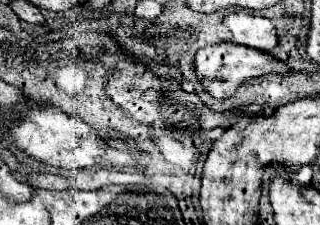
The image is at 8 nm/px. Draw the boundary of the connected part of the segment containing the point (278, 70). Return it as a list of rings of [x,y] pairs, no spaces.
[[[222,42],[222,44],[214,44],[214,46],[206,46],[206,48],[198,50],[194,56],[194,70],[196,70],[204,90],[212,98],[226,100],[226,98],[234,96],[238,92],[238,88],[246,80],[250,80],[252,76],[264,76],[270,72],[272,74],[286,74],[286,72],[290,72],[290,66],[280,62],[278,58],[274,58],[268,52],[240,46],[240,44],[232,44],[232,42]]]

